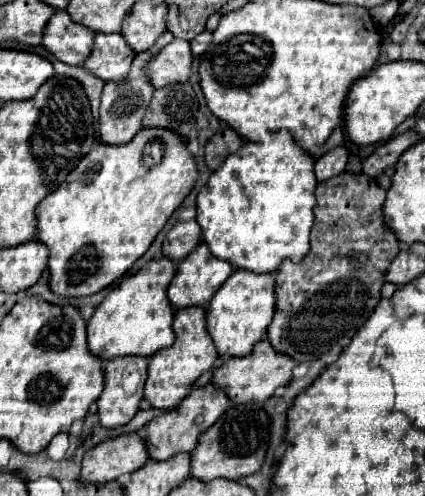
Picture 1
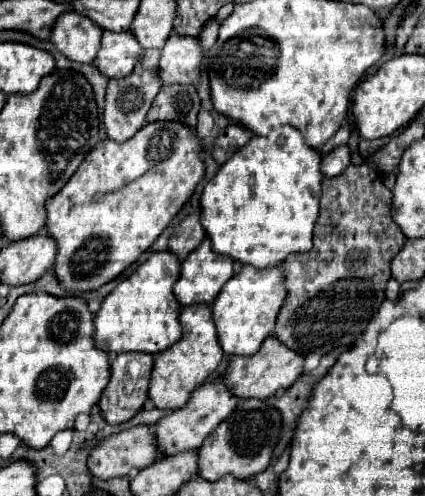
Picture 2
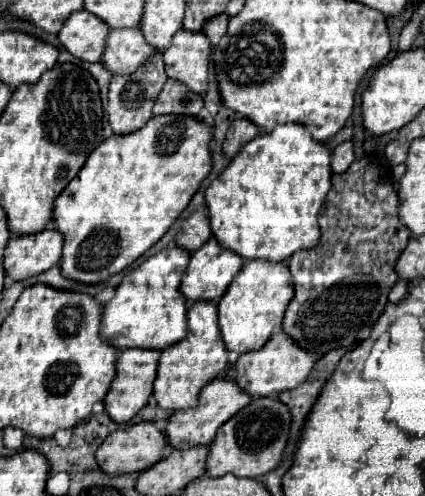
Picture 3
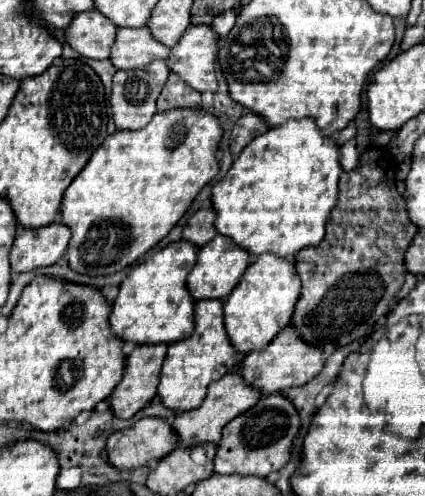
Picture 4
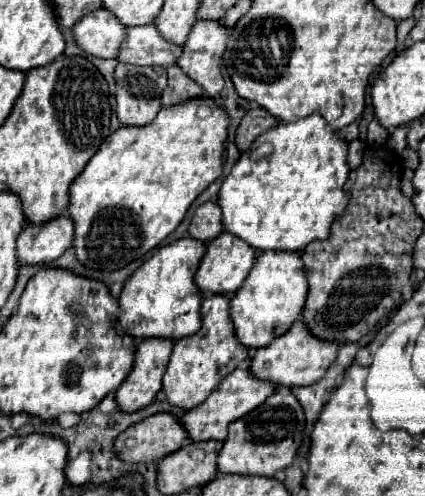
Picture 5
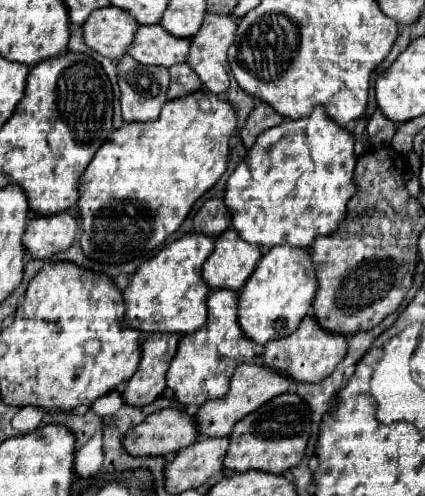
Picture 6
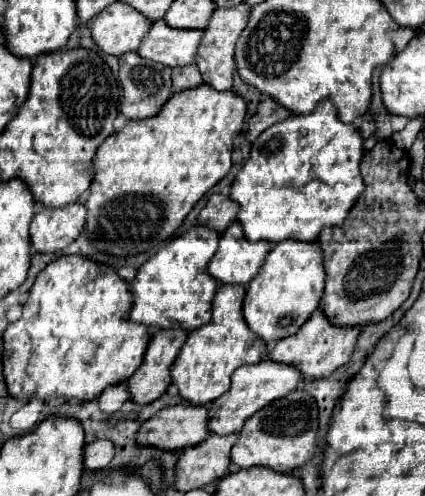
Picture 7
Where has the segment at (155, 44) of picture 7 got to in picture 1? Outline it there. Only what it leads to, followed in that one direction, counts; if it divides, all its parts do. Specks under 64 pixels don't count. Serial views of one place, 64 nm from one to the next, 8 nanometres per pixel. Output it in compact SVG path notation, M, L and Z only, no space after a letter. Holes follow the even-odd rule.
M98 32L92 56L84 62L84 66L104 82L124 80L130 72L130 64L134 60L134 50L128 46L120 32L104 34Z

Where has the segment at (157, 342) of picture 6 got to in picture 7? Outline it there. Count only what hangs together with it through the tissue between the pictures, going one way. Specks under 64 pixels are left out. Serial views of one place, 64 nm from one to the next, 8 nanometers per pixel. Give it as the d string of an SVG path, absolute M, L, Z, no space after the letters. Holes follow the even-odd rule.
M156 330L152 334L142 366L128 380L132 400L138 400L138 404L148 404L158 400L166 392L166 388L172 384L172 364L186 338L188 332L184 330Z

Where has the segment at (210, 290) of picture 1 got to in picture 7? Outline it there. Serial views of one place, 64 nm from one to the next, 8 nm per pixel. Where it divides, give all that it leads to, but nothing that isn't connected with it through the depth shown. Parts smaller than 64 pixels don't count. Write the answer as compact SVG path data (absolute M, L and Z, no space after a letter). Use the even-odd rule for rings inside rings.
M230 224L220 234L220 246L210 260L208 270L216 276L216 280L226 284L250 284L260 272L272 244L266 240L250 242L244 238L244 230L240 224Z

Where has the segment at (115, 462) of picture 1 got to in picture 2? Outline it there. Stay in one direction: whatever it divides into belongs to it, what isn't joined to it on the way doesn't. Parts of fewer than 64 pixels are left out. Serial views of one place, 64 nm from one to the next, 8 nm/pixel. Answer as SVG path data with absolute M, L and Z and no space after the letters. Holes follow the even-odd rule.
M140 424L136 428L112 434L104 438L92 452L90 452L90 464L92 474L98 478L116 478L116 476L134 476L136 472L148 468L154 460L158 458L158 448L156 448L156 434L150 426Z

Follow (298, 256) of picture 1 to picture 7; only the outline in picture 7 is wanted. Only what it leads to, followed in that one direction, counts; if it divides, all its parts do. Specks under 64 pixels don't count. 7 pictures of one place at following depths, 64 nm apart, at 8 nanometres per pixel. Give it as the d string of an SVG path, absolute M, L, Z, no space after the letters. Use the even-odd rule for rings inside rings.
M322 100L314 112L310 114L292 114L290 118L274 124L272 128L264 130L252 144L252 150L250 150L250 158L246 160L246 164L242 166L242 170L236 174L236 180L232 184L232 192L230 192L230 198L236 200L240 204L240 212L238 212L238 222L242 224L244 228L244 236L252 242L256 240L270 240L270 242L280 242L280 240L286 240L286 238L296 238L296 240L304 240L304 242L312 242L312 240L318 240L318 234L322 228L326 228L328 224L342 224L344 222L344 216L348 216L352 204L358 200L358 196L364 192L364 182L362 182L362 176L360 176L360 160L364 156L364 138L360 134L358 128L346 124L340 120L338 112L336 112L336 106L332 104L332 100Z

